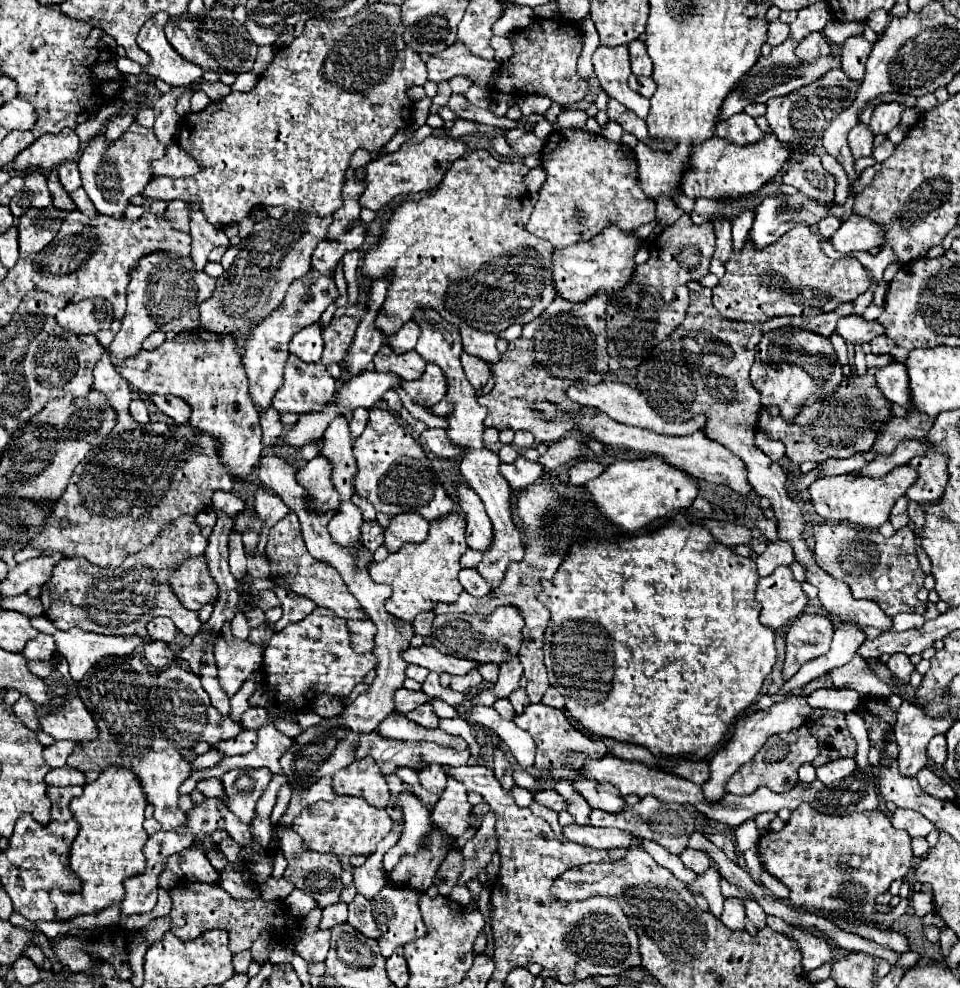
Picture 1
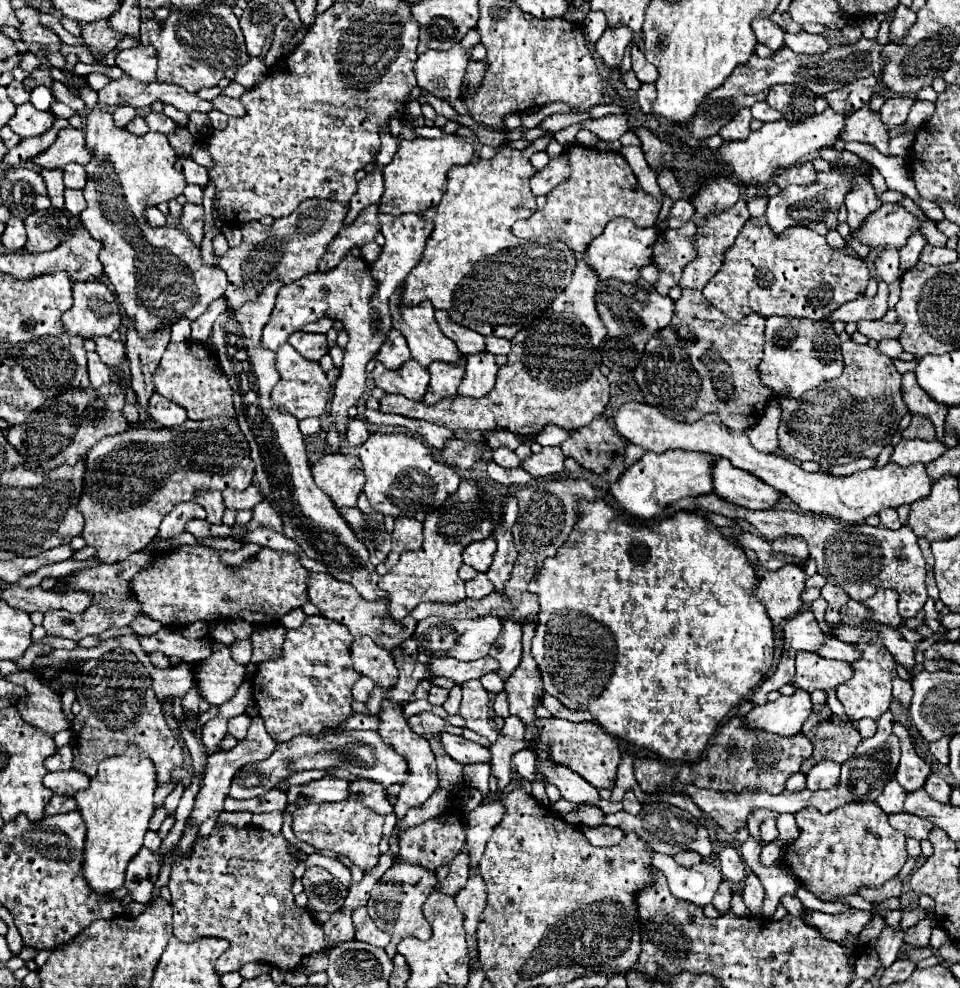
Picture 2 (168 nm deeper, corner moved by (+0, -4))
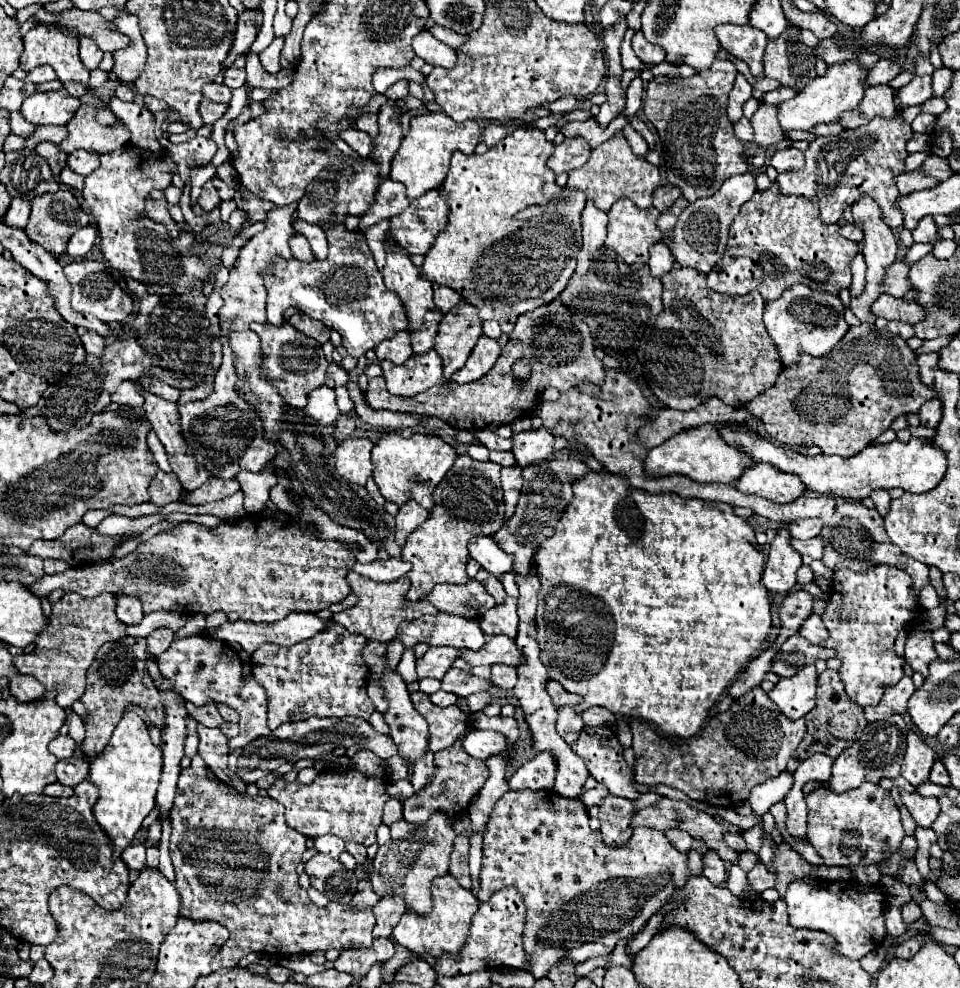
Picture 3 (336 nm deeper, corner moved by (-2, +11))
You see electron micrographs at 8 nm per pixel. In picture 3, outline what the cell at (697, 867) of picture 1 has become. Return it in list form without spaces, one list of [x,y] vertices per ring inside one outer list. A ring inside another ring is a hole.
[[[667,831],[665,835],[667,835],[667,839],[671,841],[671,845],[673,845],[677,851],[687,853],[687,851],[691,849],[691,845],[693,845],[693,837],[689,837],[689,835],[683,833],[683,831]]]

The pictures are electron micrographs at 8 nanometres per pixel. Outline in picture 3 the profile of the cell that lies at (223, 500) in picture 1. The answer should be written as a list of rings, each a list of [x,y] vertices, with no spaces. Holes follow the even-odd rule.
[[[241,471],[235,477],[245,493],[246,513],[259,513],[265,507],[265,501],[269,499],[269,491],[275,485],[275,475],[269,471],[259,471],[259,473],[249,473]]]

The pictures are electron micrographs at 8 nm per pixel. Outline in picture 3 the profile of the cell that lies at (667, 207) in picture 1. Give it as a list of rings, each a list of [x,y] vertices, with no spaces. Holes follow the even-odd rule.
[[[625,125],[625,127],[623,127],[623,133],[625,133],[625,139],[629,141],[633,153],[637,153],[639,157],[647,157],[647,153],[649,153],[649,145],[647,145],[647,141],[645,141],[645,139],[643,139],[631,125]]]

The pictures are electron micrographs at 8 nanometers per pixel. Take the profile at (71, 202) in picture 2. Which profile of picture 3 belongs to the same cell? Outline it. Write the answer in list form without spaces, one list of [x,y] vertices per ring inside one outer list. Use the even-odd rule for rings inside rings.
[[[65,167],[65,169],[61,171],[61,183],[67,185],[67,187],[71,187],[71,189],[75,189],[75,191],[81,191],[81,189],[83,189],[83,179],[85,179],[83,175],[71,171],[69,167]]]

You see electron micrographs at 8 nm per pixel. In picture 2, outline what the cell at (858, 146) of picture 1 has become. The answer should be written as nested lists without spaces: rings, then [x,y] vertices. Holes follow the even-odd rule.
[[[869,104],[847,116],[847,126],[841,132],[845,142],[867,142],[881,154],[889,154],[889,130],[879,120],[879,112],[871,110]]]

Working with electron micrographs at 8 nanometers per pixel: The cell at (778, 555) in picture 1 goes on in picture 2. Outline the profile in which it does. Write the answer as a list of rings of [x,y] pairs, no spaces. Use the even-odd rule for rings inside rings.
[[[779,538],[773,542],[773,548],[777,552],[783,552],[783,554],[793,554],[793,556],[799,556],[801,560],[807,560],[809,558],[809,550],[807,550],[807,542],[803,538]]]

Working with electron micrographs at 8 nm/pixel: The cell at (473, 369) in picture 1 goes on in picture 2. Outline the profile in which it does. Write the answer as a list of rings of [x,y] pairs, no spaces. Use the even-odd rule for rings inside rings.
[[[489,352],[467,356],[467,370],[459,386],[459,394],[469,396],[469,398],[485,396],[495,384],[497,370],[499,368],[495,364],[495,358]]]

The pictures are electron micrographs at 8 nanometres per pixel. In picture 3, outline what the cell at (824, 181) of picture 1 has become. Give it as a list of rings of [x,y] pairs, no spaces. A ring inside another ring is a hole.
[[[785,147],[775,151],[771,165],[781,173],[781,171],[789,171],[789,169],[801,169],[801,165],[805,165],[805,153],[795,149],[795,147]]]

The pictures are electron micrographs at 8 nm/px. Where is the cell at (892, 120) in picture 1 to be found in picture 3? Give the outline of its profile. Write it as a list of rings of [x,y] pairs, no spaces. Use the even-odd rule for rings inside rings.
[[[915,75],[905,87],[897,89],[897,97],[899,97],[901,107],[921,105],[923,101],[927,101],[931,97],[931,77],[929,75],[925,75],[925,77]]]

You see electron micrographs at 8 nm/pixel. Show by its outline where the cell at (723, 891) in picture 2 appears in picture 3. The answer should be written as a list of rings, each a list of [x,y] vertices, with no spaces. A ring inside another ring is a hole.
[[[707,851],[703,863],[705,863],[703,875],[705,875],[713,885],[723,885],[723,883],[727,881],[725,863],[723,863],[723,859],[721,859],[715,851]]]

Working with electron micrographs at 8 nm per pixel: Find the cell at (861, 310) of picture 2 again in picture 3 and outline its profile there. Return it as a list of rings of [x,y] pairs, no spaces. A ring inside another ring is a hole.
[[[895,261],[889,269],[885,269],[885,283],[881,283],[883,293],[897,299],[903,297],[909,291],[907,273],[909,273],[909,267],[903,261]]]

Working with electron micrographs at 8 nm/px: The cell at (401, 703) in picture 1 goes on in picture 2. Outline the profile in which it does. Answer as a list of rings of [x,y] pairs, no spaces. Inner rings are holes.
[[[433,686],[431,692],[429,692],[429,696],[427,696],[427,700],[429,700],[433,706],[441,706],[441,704],[447,700],[447,696],[449,696],[449,690]]]

